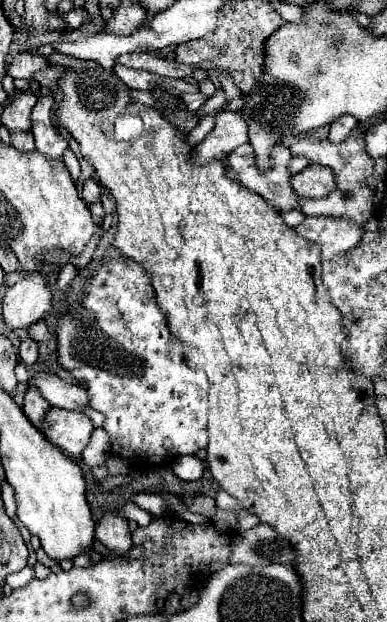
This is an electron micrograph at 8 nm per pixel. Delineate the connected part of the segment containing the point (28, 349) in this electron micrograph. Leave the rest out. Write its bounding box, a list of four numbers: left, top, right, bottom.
[19,338,37,366]

